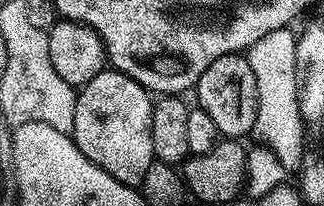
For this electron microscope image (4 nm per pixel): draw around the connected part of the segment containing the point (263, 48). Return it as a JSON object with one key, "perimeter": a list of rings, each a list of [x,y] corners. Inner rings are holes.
{"perimeter":[[[287,28],[269,32],[269,36],[261,36],[261,40],[257,40],[257,44],[253,44],[245,54],[257,80],[259,97],[254,137],[260,138],[258,141],[271,150],[287,172],[298,171],[299,165],[303,162],[305,149],[303,143],[305,123],[299,114],[299,92],[295,84],[296,35],[290,34],[291,32]]]}

